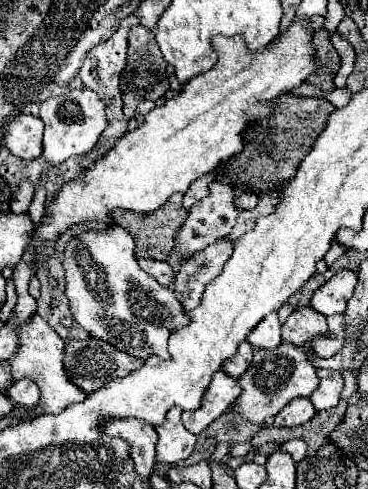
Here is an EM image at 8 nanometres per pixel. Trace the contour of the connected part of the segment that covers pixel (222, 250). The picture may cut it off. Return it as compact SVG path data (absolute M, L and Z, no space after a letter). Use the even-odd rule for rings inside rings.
M223 238L207 246L207 250L195 254L193 256L195 264L189 266L189 262L183 262L179 274L175 276L173 292L175 296L179 296L179 302L185 312L193 310L199 304L205 286L221 272L223 264L231 256L231 250L233 250L231 242L225 242Z

